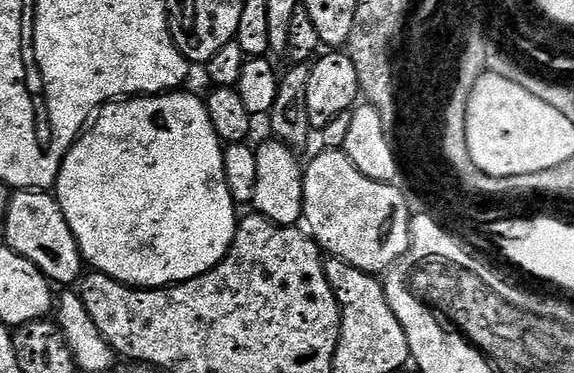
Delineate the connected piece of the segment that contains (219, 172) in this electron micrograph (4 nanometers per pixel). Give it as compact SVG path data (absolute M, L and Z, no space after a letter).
M169 92L151 96L133 96L100 107L94 121L76 139L70 152L62 160L62 168L56 177L54 197L66 216L66 224L70 224L70 232L74 232L76 243L85 263L93 271L110 276L115 282L121 282L141 290L162 290L166 286L176 286L180 282L194 280L198 276L210 272L226 257L236 235L238 206L233 202L230 188L226 184L224 146L214 132L214 124L210 124L205 99L203 97L195 98L192 94L184 93Z

